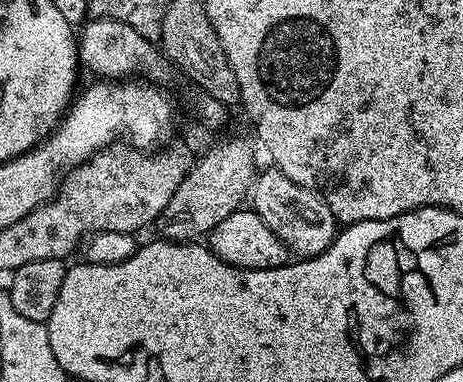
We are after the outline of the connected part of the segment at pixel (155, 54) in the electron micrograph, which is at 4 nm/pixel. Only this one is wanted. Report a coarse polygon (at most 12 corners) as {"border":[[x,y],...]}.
{"border":[[108,17],[78,30],[79,63],[99,79],[177,77],[156,42]]}

